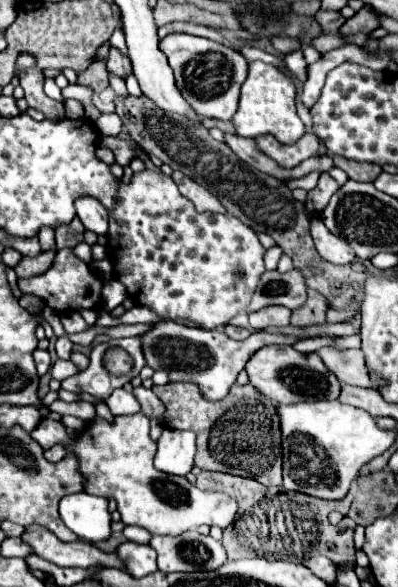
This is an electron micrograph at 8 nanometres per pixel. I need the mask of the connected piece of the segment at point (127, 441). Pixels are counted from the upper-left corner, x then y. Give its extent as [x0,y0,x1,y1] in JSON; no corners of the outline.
[30,413,238,537]

